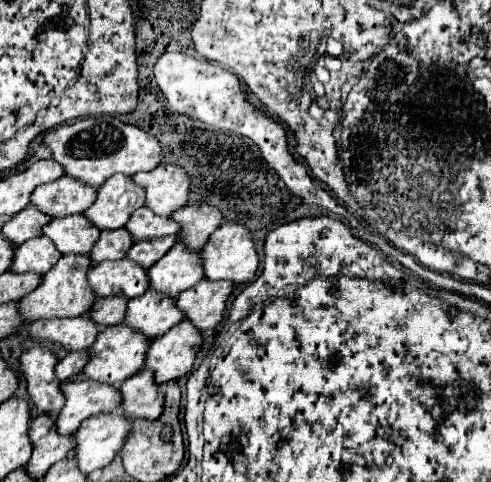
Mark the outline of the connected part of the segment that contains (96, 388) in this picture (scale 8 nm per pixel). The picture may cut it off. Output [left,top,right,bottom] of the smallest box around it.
[58,374,122,434]

